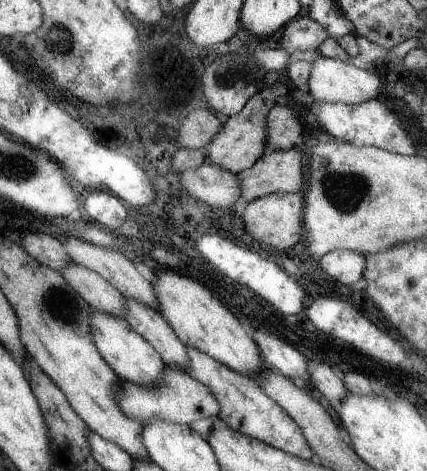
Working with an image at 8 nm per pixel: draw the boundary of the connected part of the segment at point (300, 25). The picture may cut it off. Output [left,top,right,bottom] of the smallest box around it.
[279,16,329,54]

